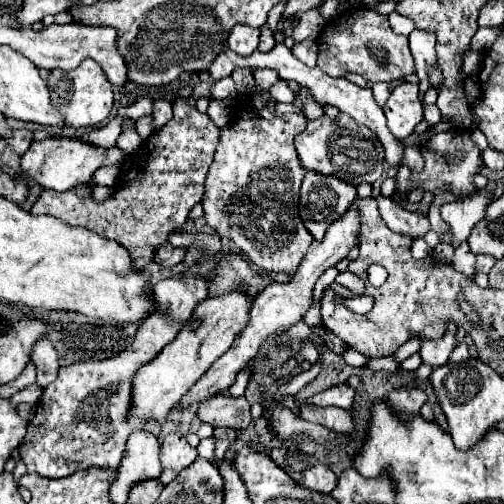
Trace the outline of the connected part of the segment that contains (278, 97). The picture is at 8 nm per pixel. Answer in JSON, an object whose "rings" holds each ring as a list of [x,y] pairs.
{"rings":[[[277,81],[269,91],[271,91],[271,97],[275,101],[285,101],[285,103],[293,103],[295,101],[295,95],[293,95],[293,91],[291,91],[287,81]]]}

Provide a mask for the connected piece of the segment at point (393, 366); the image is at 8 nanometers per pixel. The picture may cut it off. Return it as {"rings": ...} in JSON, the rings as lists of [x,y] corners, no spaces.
{"rings":[[[391,355],[391,357],[383,357],[383,359],[369,359],[369,363],[365,365],[371,371],[391,371],[395,373],[399,369],[399,361]]]}

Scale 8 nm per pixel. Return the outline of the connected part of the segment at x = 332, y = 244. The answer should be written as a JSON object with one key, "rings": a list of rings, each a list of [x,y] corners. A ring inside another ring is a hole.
{"rings":[[[351,205],[347,215],[343,215],[343,219],[337,219],[335,223],[331,223],[323,241],[313,241],[311,243],[311,247],[309,247],[307,255],[303,257],[301,265],[297,267],[297,273],[295,273],[291,283],[285,283],[285,285],[283,283],[271,283],[255,297],[255,301],[251,305],[251,315],[249,315],[247,327],[235,337],[235,343],[229,347],[229,351],[225,355],[221,355],[211,365],[211,369],[193,385],[193,389],[181,399],[181,405],[189,405],[193,401],[203,401],[203,399],[209,399],[209,397],[217,395],[223,389],[229,389],[235,383],[237,373],[257,357],[259,347],[263,345],[263,341],[267,337],[271,337],[277,331],[283,331],[283,329],[291,327],[293,323],[297,323],[303,317],[303,313],[311,307],[313,285],[317,283],[317,279],[323,275],[323,271],[327,267],[337,265],[337,261],[341,261],[349,253],[349,249],[353,245],[357,245],[357,235],[359,235],[359,213],[357,213],[357,207]]]}

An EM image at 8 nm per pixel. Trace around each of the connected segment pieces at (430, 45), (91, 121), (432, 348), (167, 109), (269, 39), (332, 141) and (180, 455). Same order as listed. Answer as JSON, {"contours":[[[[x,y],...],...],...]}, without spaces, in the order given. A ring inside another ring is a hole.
{"contours":[[[[415,29],[409,35],[409,47],[411,55],[415,59],[415,75],[419,77],[419,89],[425,93],[429,89],[429,73],[438,66],[435,51],[436,35],[431,31],[419,31]]],[[[83,61],[73,71],[51,71],[47,77],[47,87],[51,91],[51,103],[57,107],[59,115],[67,119],[73,127],[91,127],[109,115],[113,107],[113,91],[103,69],[95,61]]],[[[447,331],[441,339],[423,339],[421,341],[423,347],[421,347],[421,359],[425,365],[431,365],[431,367],[439,367],[439,365],[445,365],[451,351],[455,349],[455,331]]],[[[159,99],[155,101],[153,105],[153,117],[155,117],[155,127],[163,127],[171,117],[173,117],[173,105],[165,99]]],[[[263,25],[263,27],[261,27],[261,41],[259,41],[259,47],[257,47],[257,51],[271,51],[273,47],[275,47],[273,31],[271,31],[267,25]]],[[[323,115],[321,119],[309,121],[307,129],[295,137],[295,147],[297,147],[299,161],[307,171],[319,171],[321,175],[335,175],[355,187],[359,183],[373,185],[383,175],[385,155],[383,155],[383,147],[379,139],[365,125],[355,123],[355,119],[351,119],[349,115],[347,115],[345,131],[335,119],[327,115]]],[[[169,433],[161,445],[161,463],[163,473],[159,481],[163,485],[171,483],[185,467],[189,467],[197,457],[197,449],[193,449],[181,433]]]]}

